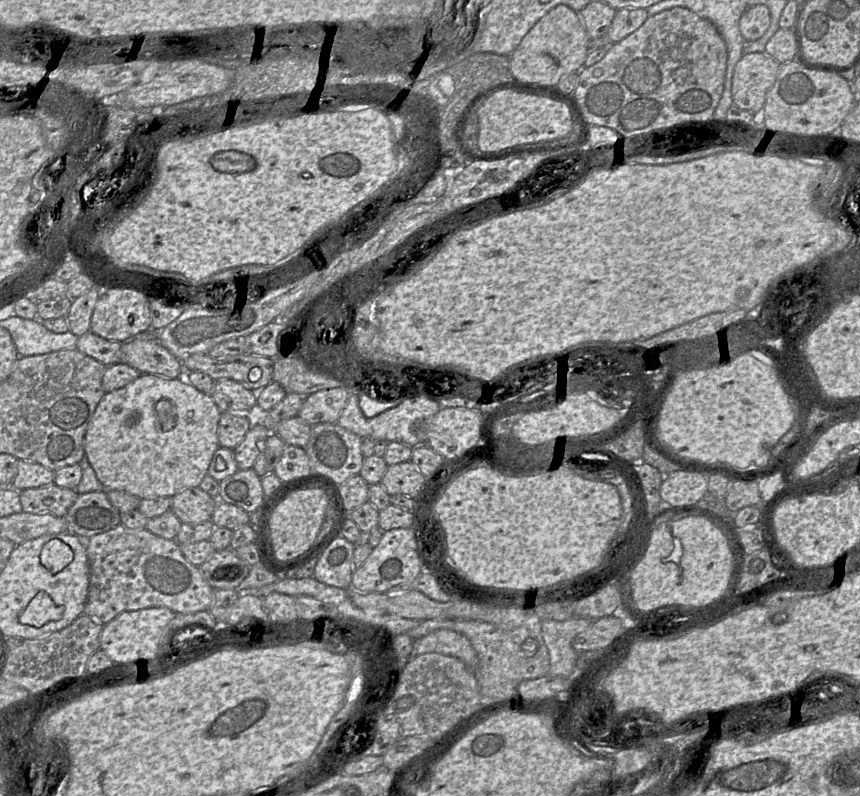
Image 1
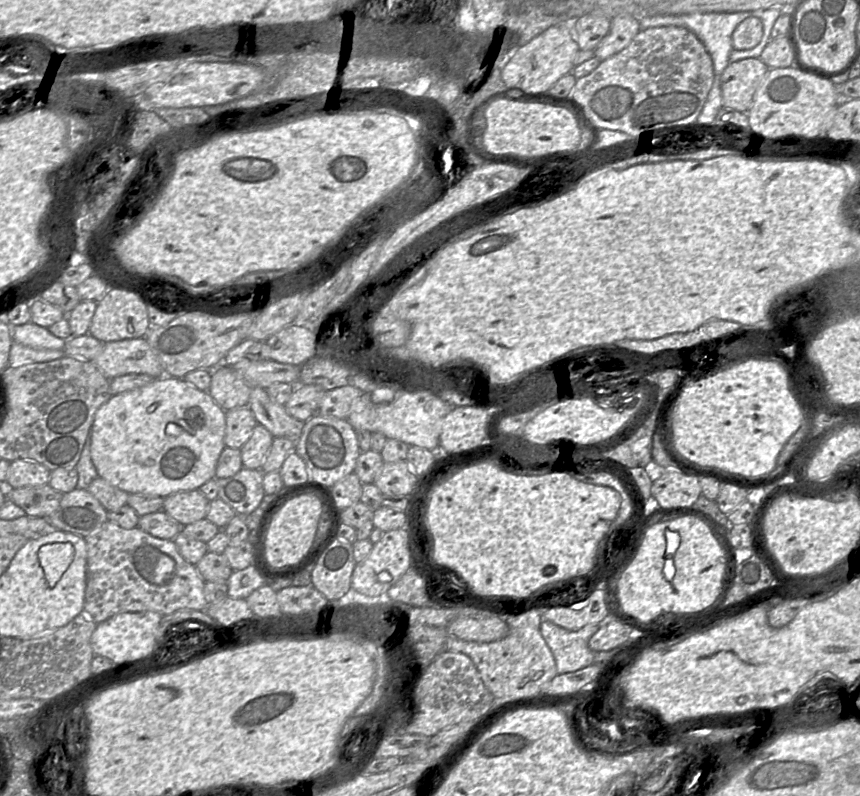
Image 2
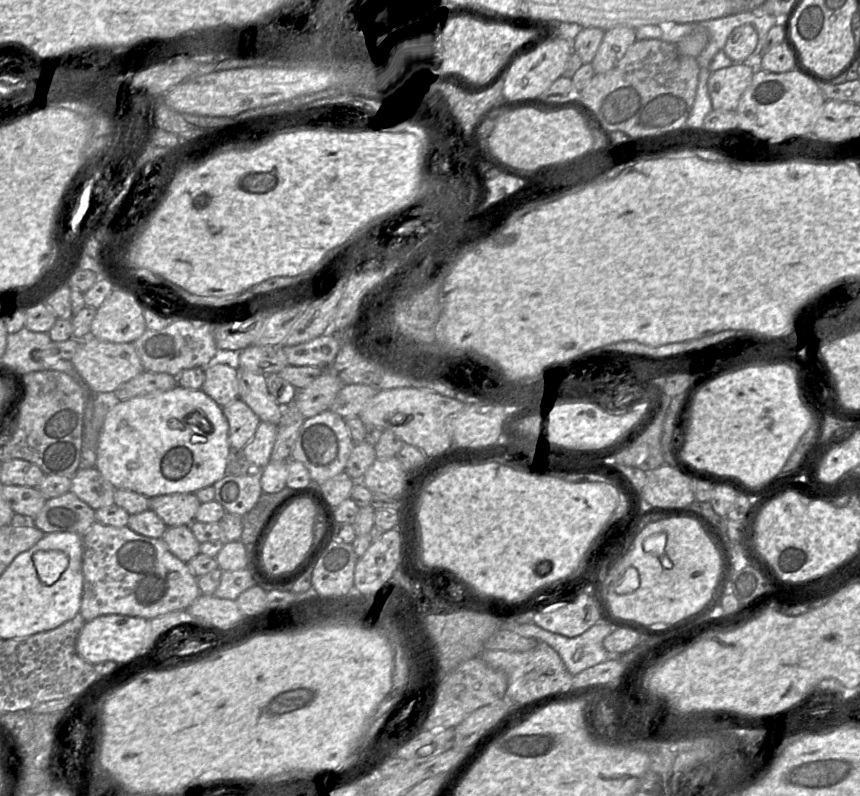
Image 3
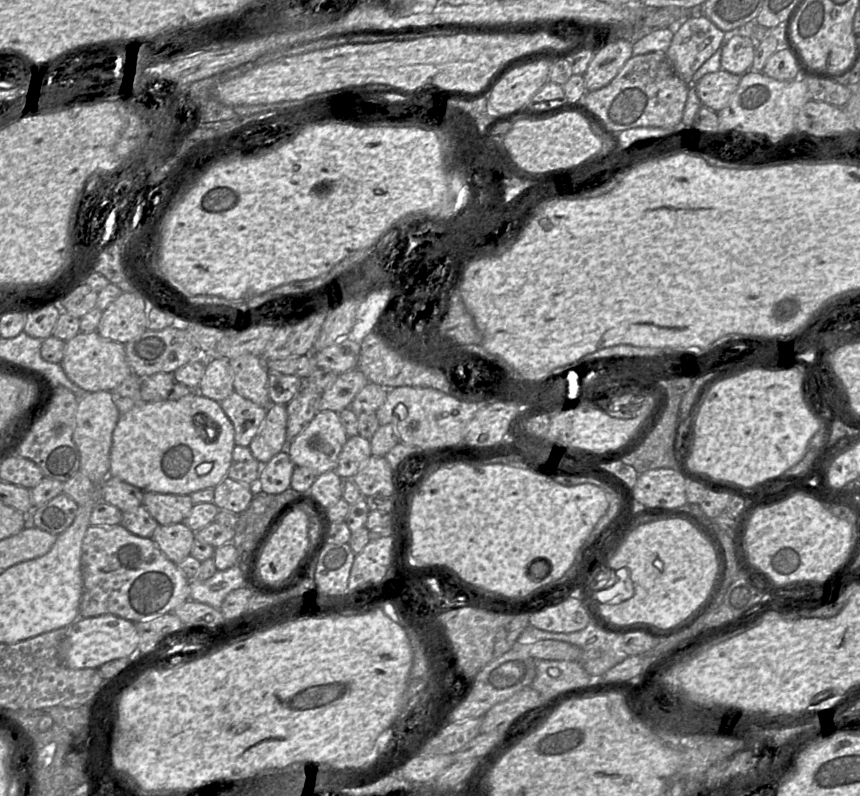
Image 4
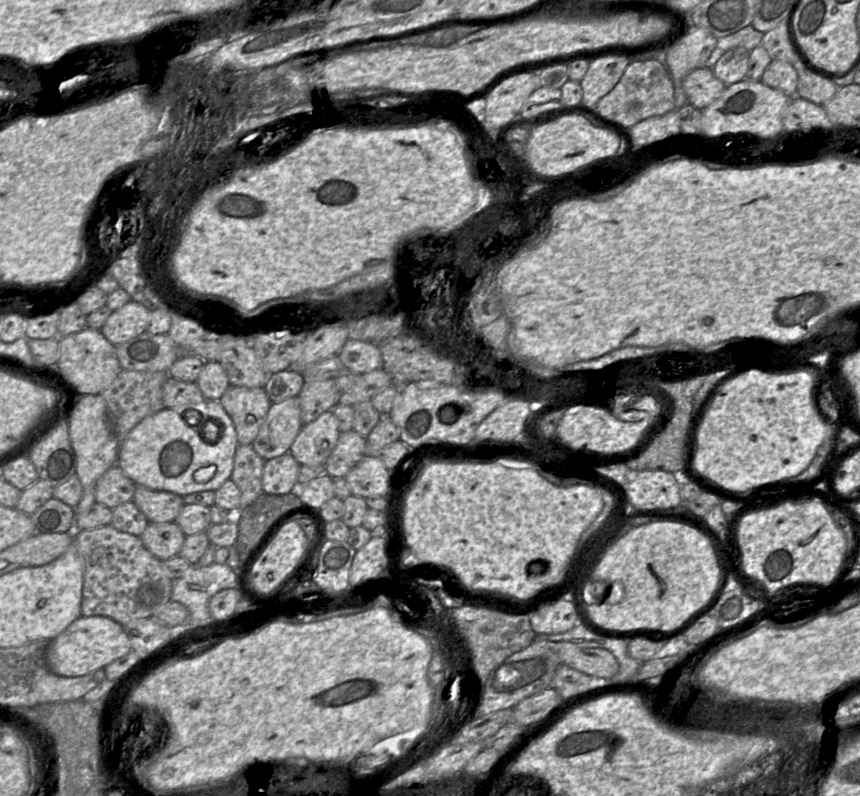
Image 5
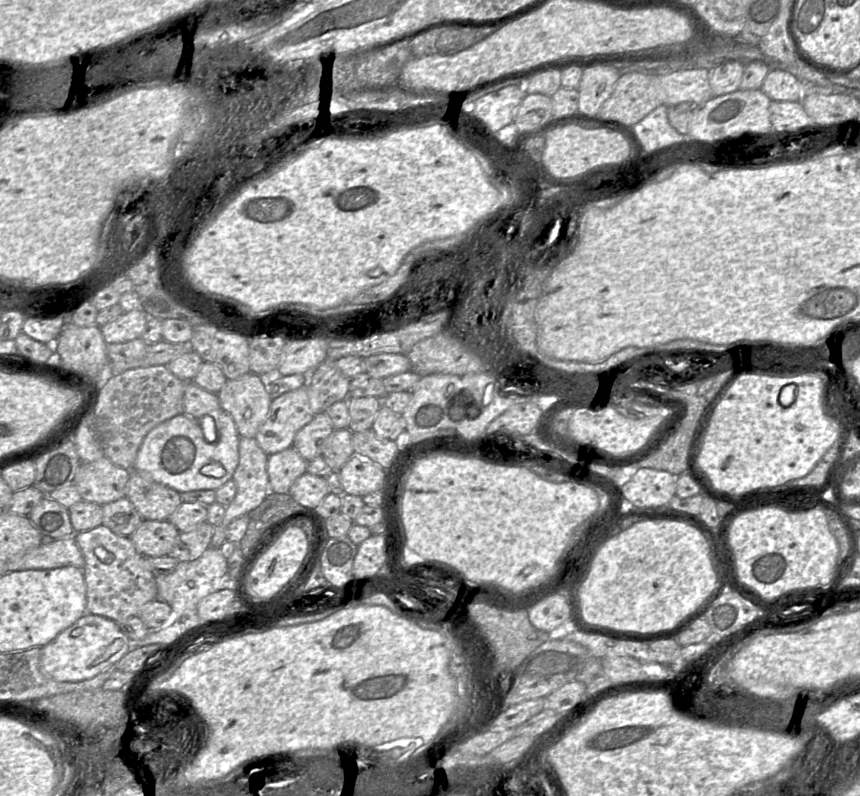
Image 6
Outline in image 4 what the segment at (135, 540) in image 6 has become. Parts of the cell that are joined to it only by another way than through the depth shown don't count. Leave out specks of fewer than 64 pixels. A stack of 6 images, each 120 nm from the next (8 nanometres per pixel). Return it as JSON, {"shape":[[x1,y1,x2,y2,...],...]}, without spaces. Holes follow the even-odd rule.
{"shape":[[185,523,159,525,151,539,169,560,178,564,190,555,195,532]]}

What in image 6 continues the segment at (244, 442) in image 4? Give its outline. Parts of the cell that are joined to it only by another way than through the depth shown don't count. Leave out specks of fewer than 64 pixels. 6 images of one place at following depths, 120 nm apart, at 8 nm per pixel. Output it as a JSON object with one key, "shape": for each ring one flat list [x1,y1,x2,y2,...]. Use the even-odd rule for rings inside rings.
{"shape":[[247,373,227,380,217,397,220,408,232,417,239,436,254,438,272,402,267,378]]}

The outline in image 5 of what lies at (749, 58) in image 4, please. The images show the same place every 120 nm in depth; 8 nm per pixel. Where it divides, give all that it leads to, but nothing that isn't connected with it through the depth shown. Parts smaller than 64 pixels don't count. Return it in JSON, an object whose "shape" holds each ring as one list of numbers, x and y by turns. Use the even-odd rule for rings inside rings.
{"shape":[[743,47,726,51,712,68,715,77,726,86,746,79,750,52]]}

